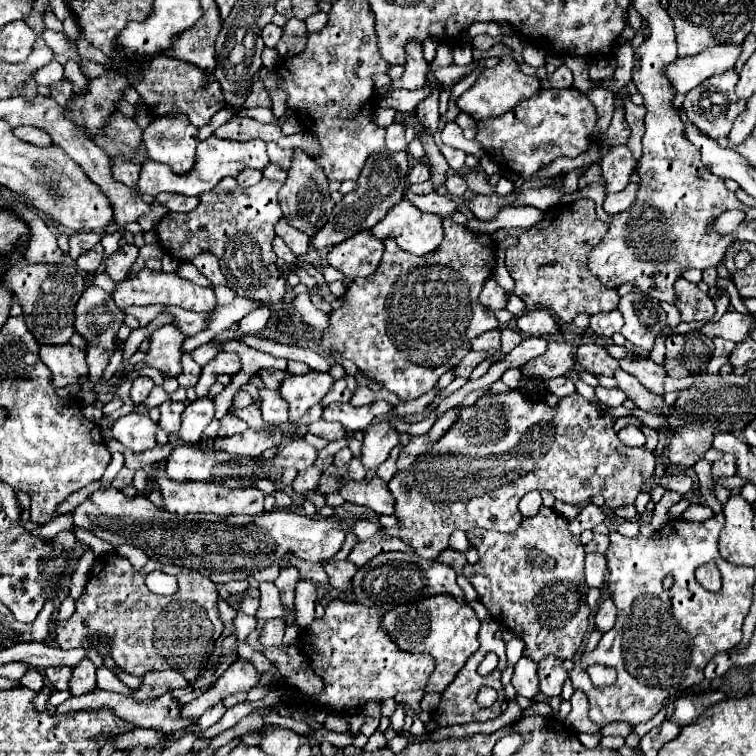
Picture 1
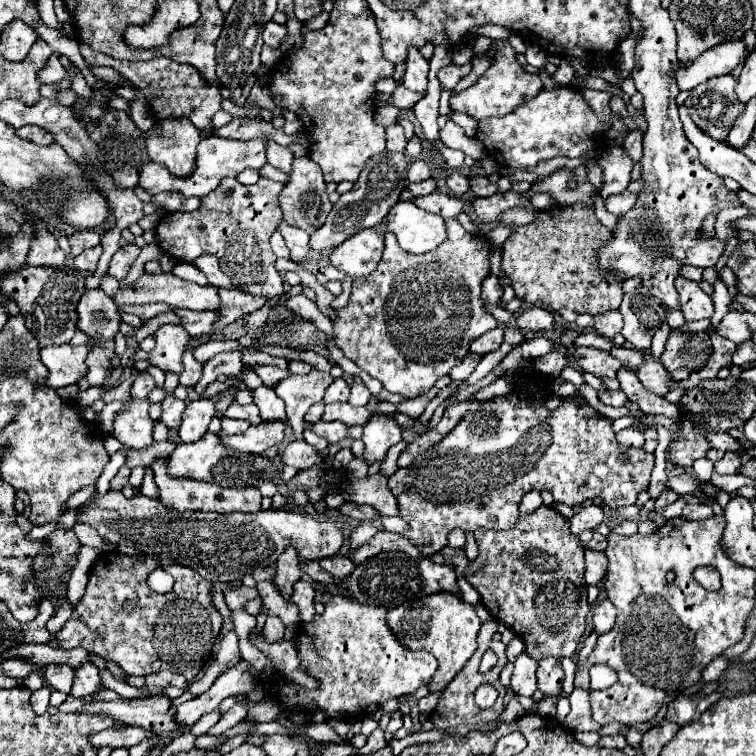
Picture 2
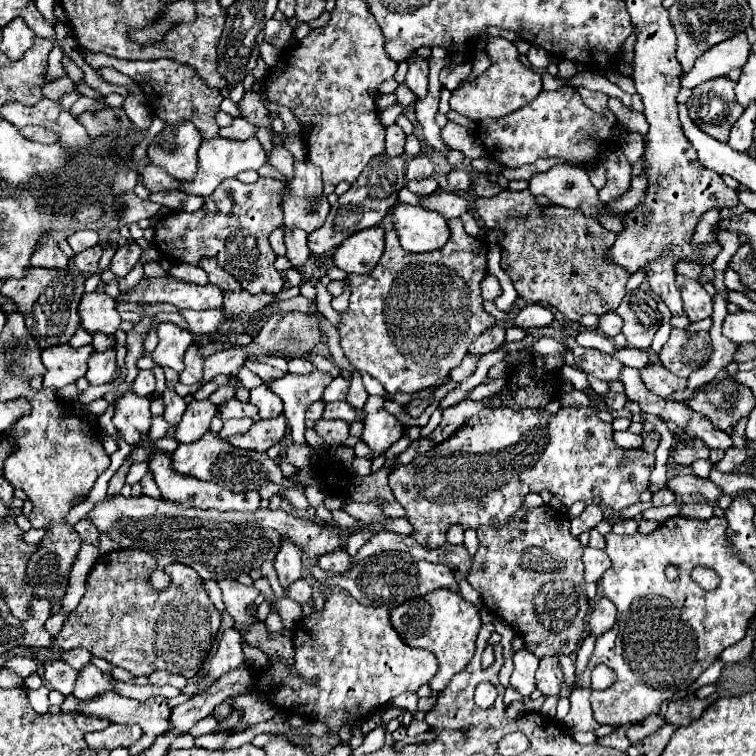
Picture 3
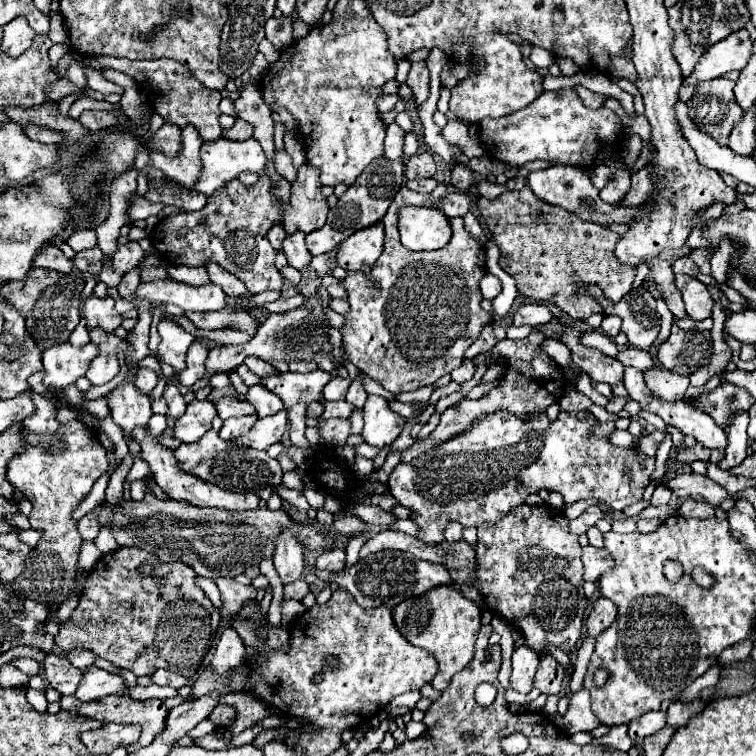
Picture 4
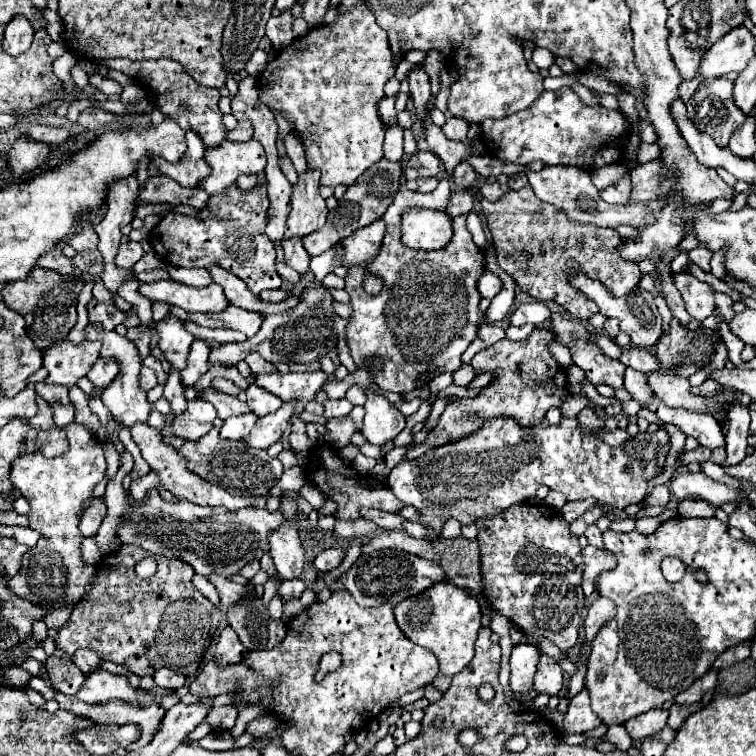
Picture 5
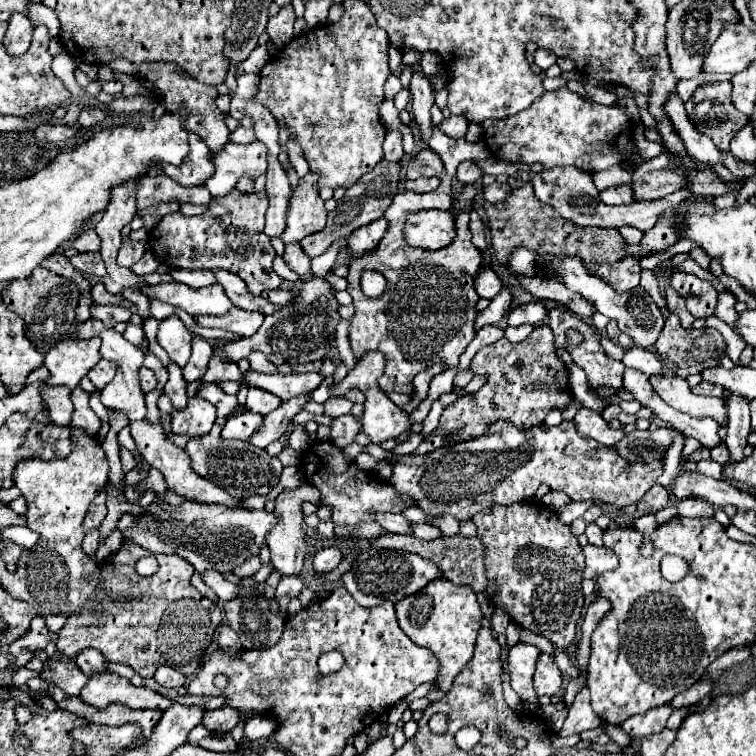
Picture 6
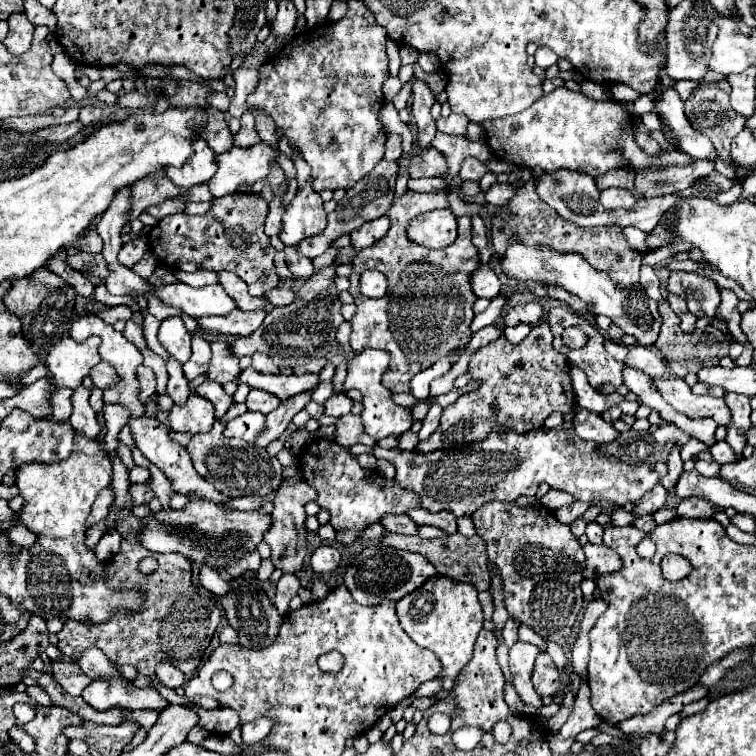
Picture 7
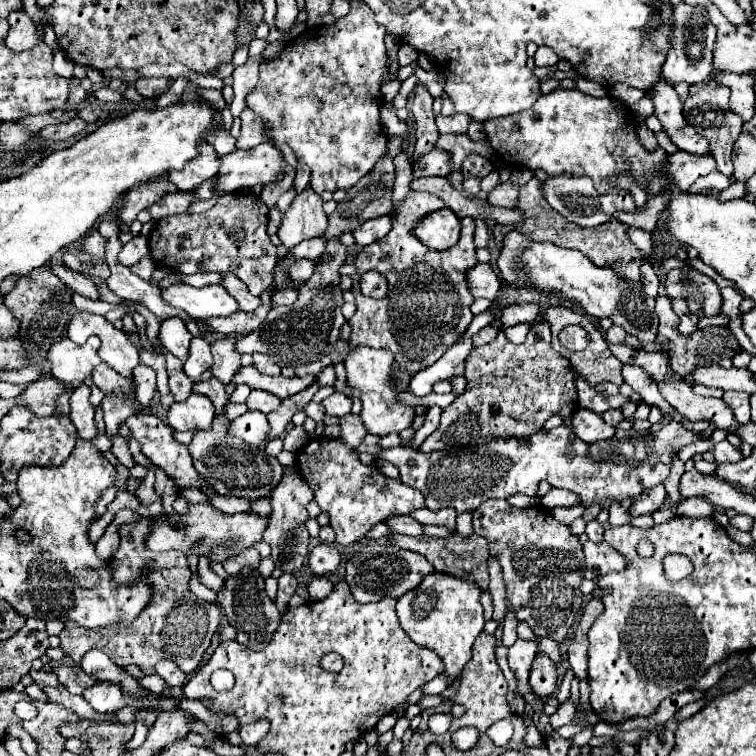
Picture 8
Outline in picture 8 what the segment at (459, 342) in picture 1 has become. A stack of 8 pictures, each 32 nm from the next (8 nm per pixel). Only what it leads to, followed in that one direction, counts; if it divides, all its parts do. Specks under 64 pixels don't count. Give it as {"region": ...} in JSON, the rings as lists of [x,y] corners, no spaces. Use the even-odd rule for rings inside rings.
{"region":[[[408,192],[408,196],[390,210],[392,230],[376,244],[362,248],[354,262],[356,272],[352,274],[352,294],[356,296],[358,308],[350,318],[350,346],[390,350],[394,354],[390,378],[398,392],[406,392],[408,382],[416,372],[432,366],[452,344],[456,344],[474,318],[470,312],[474,296],[470,294],[466,282],[466,272],[478,262],[474,246],[474,220],[460,220],[464,236],[460,236],[460,240],[448,250],[428,250],[410,234],[414,220],[420,220],[420,216],[444,206],[444,200],[436,194]],[[368,270],[378,270],[388,278],[388,294],[382,300],[366,298],[360,292],[360,276]]]}

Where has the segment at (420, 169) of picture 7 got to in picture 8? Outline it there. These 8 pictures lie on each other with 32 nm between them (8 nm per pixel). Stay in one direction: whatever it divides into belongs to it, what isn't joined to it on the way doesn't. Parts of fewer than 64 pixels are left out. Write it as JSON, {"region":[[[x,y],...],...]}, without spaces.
{"region":[[[432,148],[426,156],[420,156],[412,160],[412,176],[448,176],[452,170],[450,166],[450,154],[438,148]]]}

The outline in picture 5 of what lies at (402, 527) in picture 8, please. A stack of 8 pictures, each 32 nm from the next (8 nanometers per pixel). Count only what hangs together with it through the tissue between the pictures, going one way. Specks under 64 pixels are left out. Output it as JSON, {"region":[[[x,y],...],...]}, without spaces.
{"region":[[[362,508],[360,513],[365,519],[377,524],[378,528],[382,528],[382,530],[402,530],[402,528],[400,528],[402,516],[398,516],[398,514],[373,508]]]}

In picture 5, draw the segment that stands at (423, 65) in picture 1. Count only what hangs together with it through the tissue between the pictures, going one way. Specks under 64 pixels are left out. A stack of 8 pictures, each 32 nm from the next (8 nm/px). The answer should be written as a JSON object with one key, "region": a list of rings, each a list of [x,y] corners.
{"region":[[[416,64],[410,74],[408,74],[408,84],[410,84],[410,94],[412,94],[412,102],[416,108],[418,118],[424,118],[426,112],[426,102],[430,100],[430,82],[428,82],[428,74],[424,70],[422,64]]]}

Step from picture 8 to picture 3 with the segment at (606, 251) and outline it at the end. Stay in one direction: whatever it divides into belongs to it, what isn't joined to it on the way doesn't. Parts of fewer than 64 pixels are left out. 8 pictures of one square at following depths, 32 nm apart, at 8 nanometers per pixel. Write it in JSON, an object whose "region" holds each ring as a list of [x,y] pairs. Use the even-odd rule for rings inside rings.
{"region":[[[504,190],[498,196],[492,198],[476,198],[474,210],[478,218],[486,224],[486,228],[502,228],[506,230],[506,236],[500,240],[502,248],[502,270],[512,278],[514,288],[522,300],[528,304],[540,304],[540,306],[552,306],[564,314],[566,320],[578,320],[584,314],[606,314],[616,310],[626,294],[626,282],[628,274],[620,272],[616,264],[610,264],[610,260],[604,258],[604,252],[610,248],[612,240],[616,240],[616,234],[606,230],[594,216],[584,216],[580,210],[568,210],[560,206],[538,206],[534,202],[534,196],[530,190],[512,192]],[[526,212],[526,220],[506,218],[506,214]]]}

